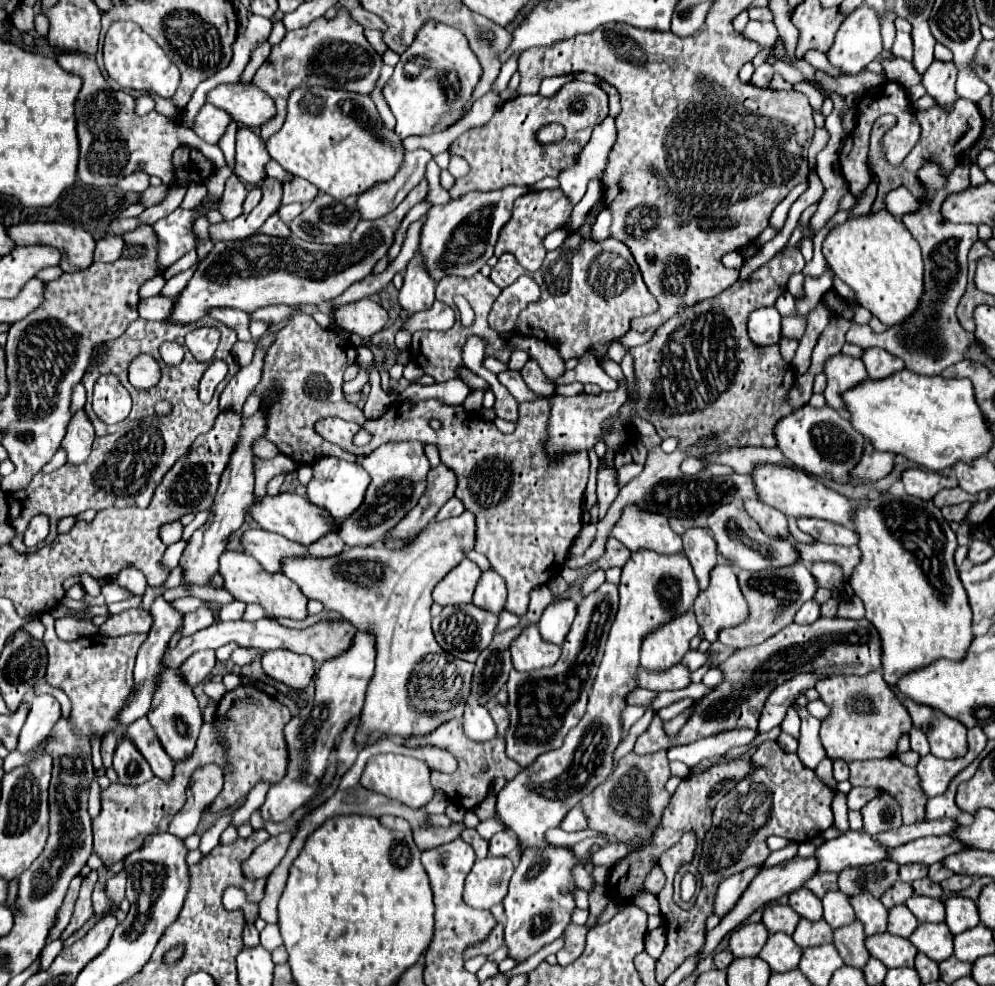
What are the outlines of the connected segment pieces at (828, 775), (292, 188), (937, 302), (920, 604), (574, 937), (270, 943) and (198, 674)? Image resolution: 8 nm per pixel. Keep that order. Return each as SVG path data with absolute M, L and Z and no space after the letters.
M825 758L825 760L815 768L815 772L817 772L817 776L819 776L825 784L835 786L835 778L833 778L833 762L831 762L829 758Z
M293 178L291 182L283 184L283 200L281 204L291 204L291 202L311 202L313 198L317 198L319 190L313 188L313 184L309 184L303 178Z
M961 162L951 176L943 178L939 168L935 164L925 164L921 168L921 182L927 186L927 204L919 208L919 212L909 214L903 218L905 226L913 234L913 238L919 242L923 260L925 260L925 294L921 298L919 310L913 314L913 318L905 320L903 324L887 328L883 334L875 334L867 324L865 326L851 326L847 332L847 342L867 348L885 348L893 356L901 358L905 362L905 368L917 374L937 376L947 366L957 364L965 358L965 350L975 340L975 336L961 328L955 308L965 294L967 288L967 254L971 246L977 242L977 228L973 224L953 224L941 216L941 204L945 196L953 192L963 192L969 188L969 162Z
M887 494L887 500L869 500L869 506L857 506L857 512L853 516L853 526L859 534L859 548L861 548L861 564L855 568L849 586L855 590L855 594L863 600L867 610L867 620L879 630L881 636L881 674L883 680L889 684L893 694L905 704L913 726L919 730L925 730L925 736L931 746L931 754L937 758L959 758L967 752L967 728L949 716L945 716L937 708L929 708L925 704L917 704L913 700L907 700L907 696L901 696L897 692L897 680L909 672L915 672L919 668L929 666L931 662L939 658L947 660L963 660L969 644L973 640L971 632L971 608L963 590L963 584L959 580L957 568L953 564L953 552L957 548L957 538L949 526L949 522L943 518L941 510L933 502L925 502L913 496L903 496L903 500L891 498Z
M569 926L565 930L565 946L557 952L557 962L561 966L569 966L573 960L577 960L577 956L581 956L581 952L585 950L585 934L587 934L587 926Z
M271 924L265 926L265 930L261 932L261 946L267 948L269 952L281 946L281 934L279 934L277 926L271 926Z
M201 650L183 662L179 672L181 676L185 676L185 682L191 688L195 688L199 682L203 682L211 674L213 666L215 666L215 650Z

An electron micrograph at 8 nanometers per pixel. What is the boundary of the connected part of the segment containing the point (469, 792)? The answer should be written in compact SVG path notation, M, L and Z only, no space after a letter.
M459 720L445 722L435 732L431 732L427 738L407 740L407 746L425 746L425 744L443 746L443 748L447 748L457 758L457 762L459 762L457 772L453 772L453 774L433 772L431 774L431 784L437 790L445 792L447 798L451 798L453 804L457 804L457 806L461 806L465 810L471 810L479 802L485 800L485 796L487 796L487 792L491 788L491 782L495 778L503 776L505 780L513 780L517 776L517 772L519 772L519 766L511 758L507 758L507 754L505 754L505 742L503 742L503 738L495 738L495 740L489 740L489 742L473 742L473 740L469 740L465 736Z

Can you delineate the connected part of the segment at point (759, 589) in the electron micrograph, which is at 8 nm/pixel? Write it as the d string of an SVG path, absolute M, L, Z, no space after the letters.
M803 562L791 564L789 568L765 570L765 572L753 572L753 574L747 570L739 570L739 586L743 590L743 596L749 602L749 620L737 628L729 628L719 634L719 642L731 648L747 648L747 646L765 642L781 628L791 624L795 612L817 592L815 578L811 576L811 572L805 568Z

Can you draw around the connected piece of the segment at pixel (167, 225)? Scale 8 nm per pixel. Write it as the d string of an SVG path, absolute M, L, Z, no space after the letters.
M209 196L203 198L203 202L193 210L177 208L167 218L161 218L153 224L153 230L157 234L159 246L157 246L157 274L163 274L175 260L179 260L183 254L195 248L195 234L193 234L193 222L195 214L201 210L201 206L207 202Z

